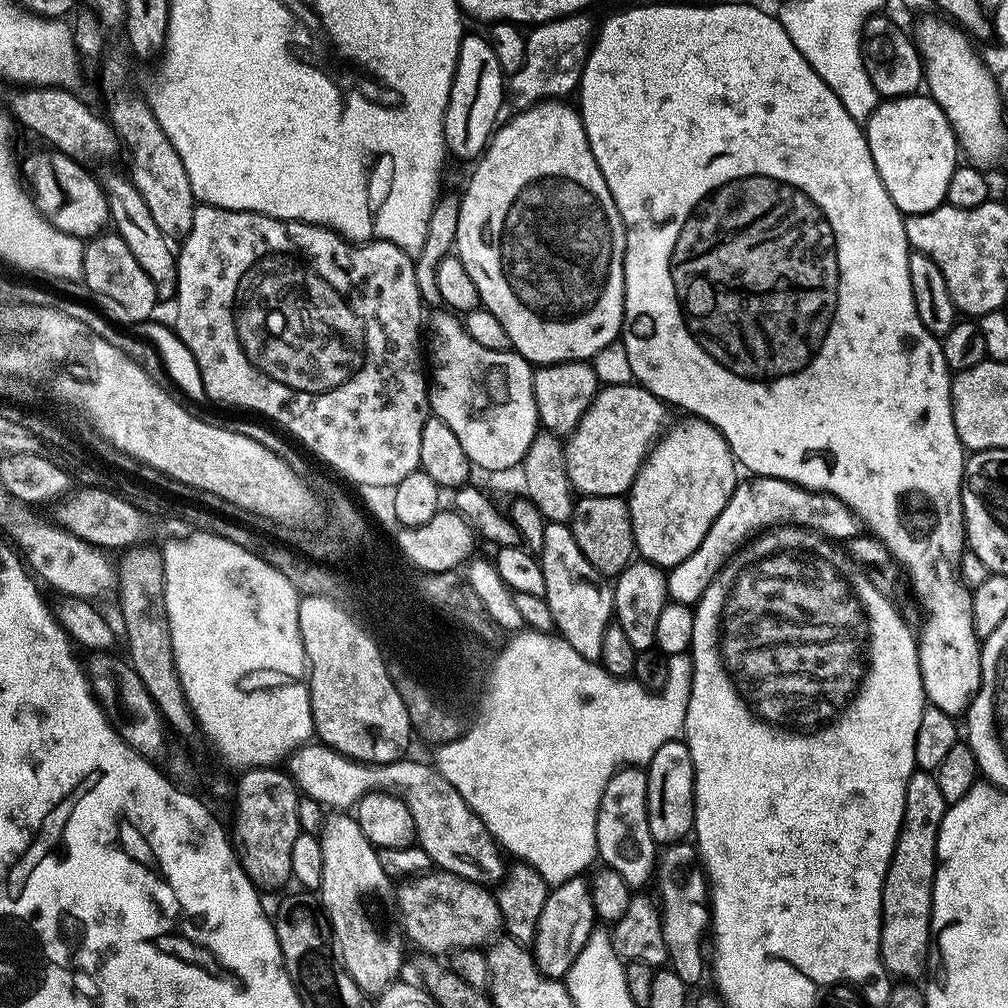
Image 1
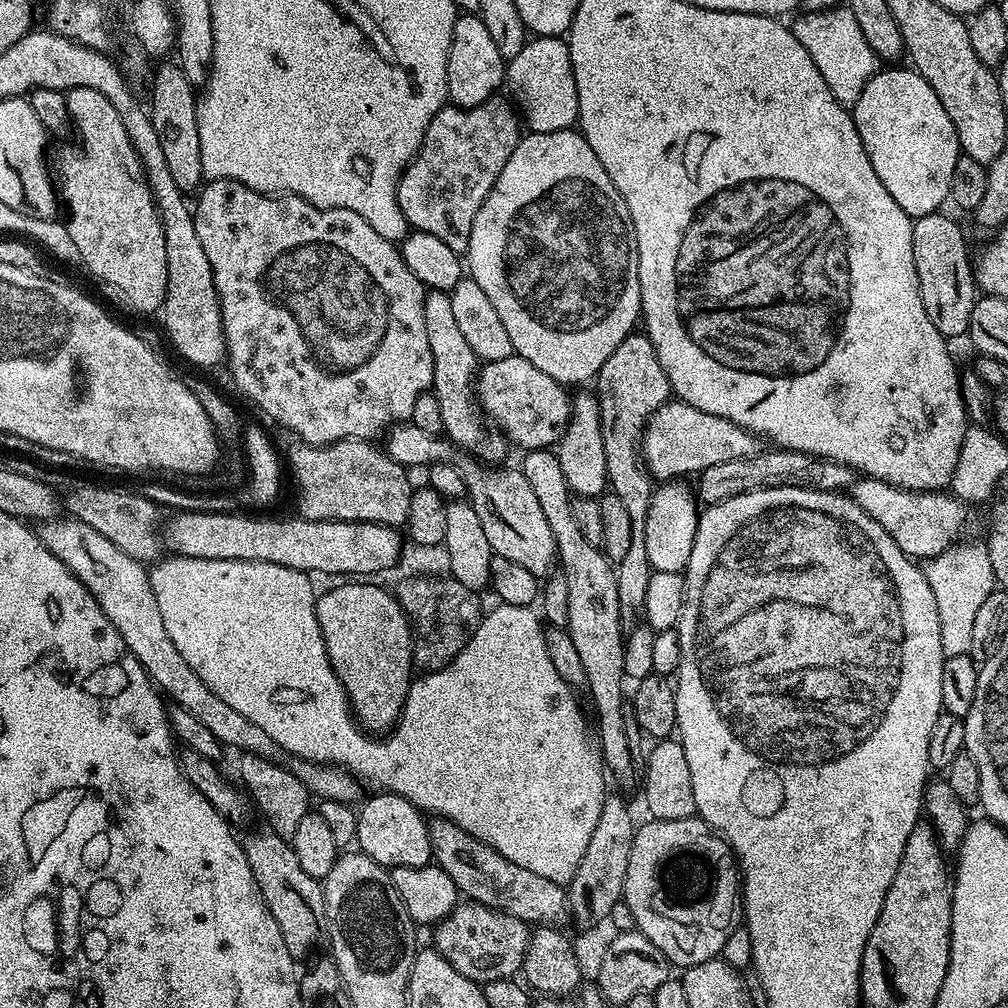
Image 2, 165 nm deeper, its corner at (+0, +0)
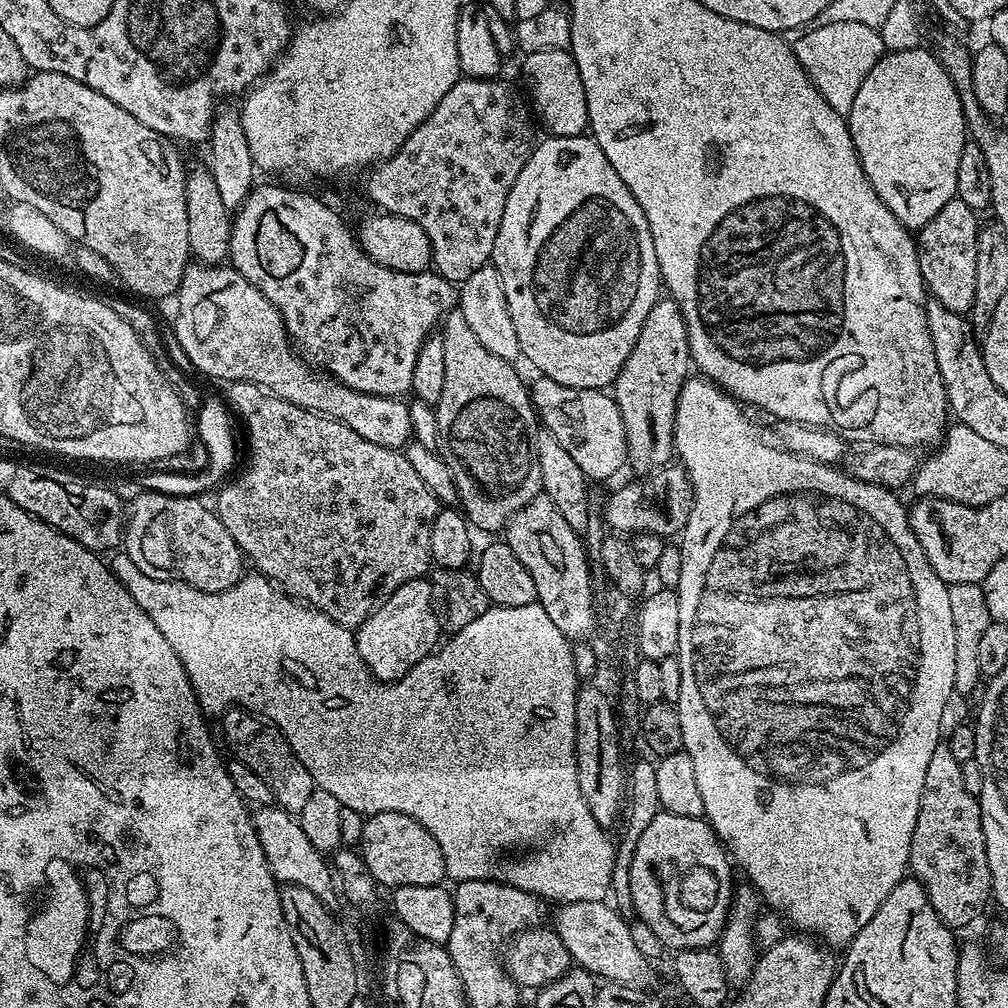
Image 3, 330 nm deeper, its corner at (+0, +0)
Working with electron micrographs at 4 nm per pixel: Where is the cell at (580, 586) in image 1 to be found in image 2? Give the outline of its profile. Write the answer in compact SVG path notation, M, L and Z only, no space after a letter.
M533 448L525 451L523 456L524 477L526 482L530 482L534 495L542 505L542 514L546 514L546 522L550 522L550 532L556 539L558 564L569 586L567 630L570 638L574 638L574 647L578 650L582 666L586 666L588 679L586 690L588 694L592 694L596 716L600 719L598 751L602 757L602 764L611 775L613 772L618 779L628 780L632 776L634 757L630 752L622 722L622 704L626 699L626 692L624 693L626 677L622 666L626 630L620 625L616 570L613 561L609 560L600 548L590 546L590 542L582 538L582 530L578 527L572 509L574 496L569 491L565 475L562 474L557 453L546 448Z

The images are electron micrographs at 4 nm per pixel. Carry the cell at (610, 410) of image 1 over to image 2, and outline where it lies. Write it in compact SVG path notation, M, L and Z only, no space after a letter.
M679 398L669 399L668 403L662 405L653 416L648 418L648 425L644 428L644 438L640 441L640 451L644 453L644 464L648 467L648 471L652 473L653 477L660 482L672 482L677 478L688 478L684 476L690 475L691 472L693 472L693 474L702 473L710 466L719 466L721 462L735 462L738 458L754 458L756 454L761 451L761 448L762 444L756 433L748 432L742 426L730 422L730 418L718 418L718 414L706 414L706 410L698 410L698 406L690 406Z

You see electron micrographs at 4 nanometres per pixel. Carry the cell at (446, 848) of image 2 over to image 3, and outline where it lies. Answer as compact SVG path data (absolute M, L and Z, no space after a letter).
M570 902L555 909L554 931L562 938L562 946L570 950L573 961L593 976L613 984L647 985L652 976L653 965L634 947L630 939L629 921L616 911L611 903Z

